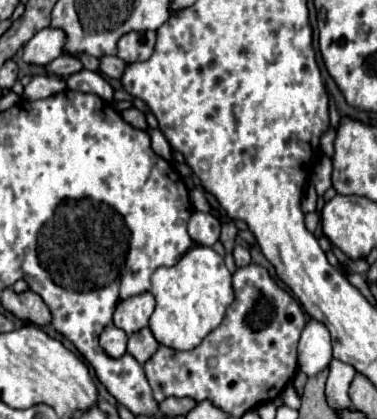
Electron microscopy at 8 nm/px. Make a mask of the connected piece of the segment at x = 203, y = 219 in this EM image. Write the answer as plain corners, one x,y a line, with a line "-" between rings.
194,211
188,221
188,235
196,245
212,247
220,239
220,221
210,213

